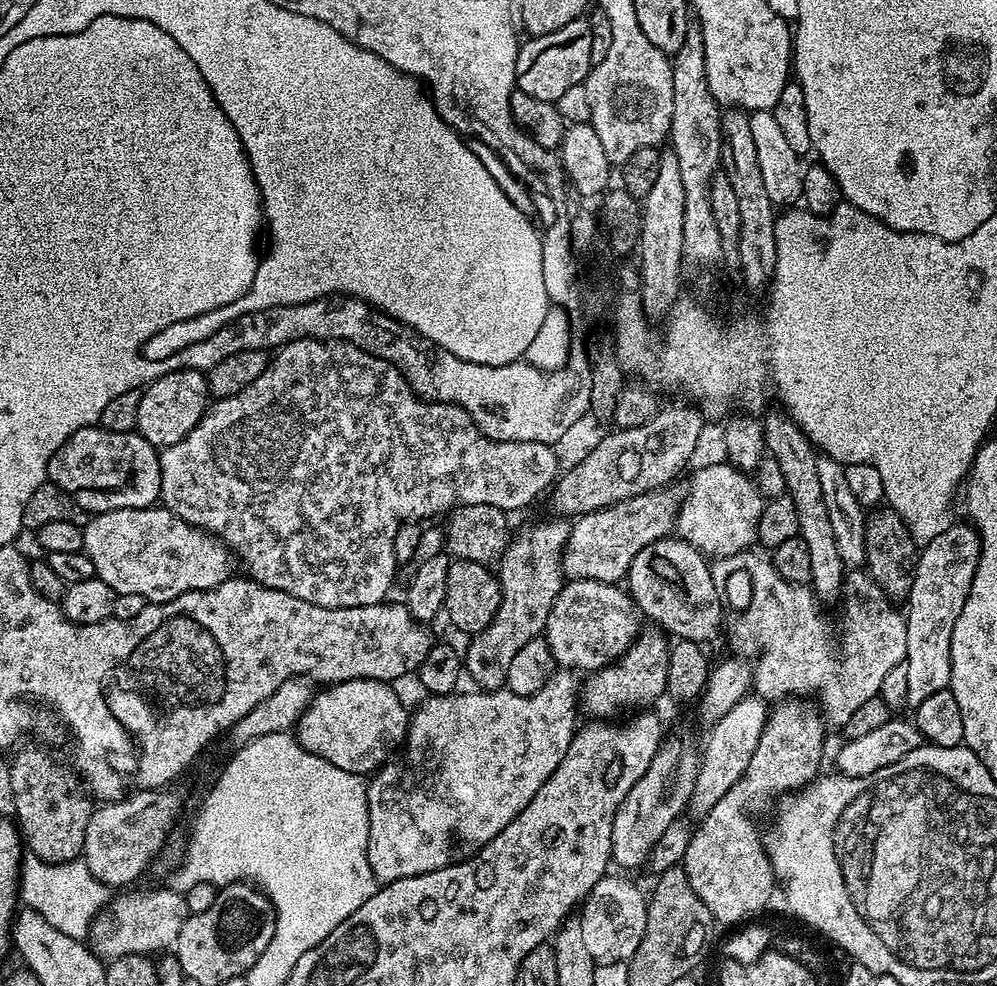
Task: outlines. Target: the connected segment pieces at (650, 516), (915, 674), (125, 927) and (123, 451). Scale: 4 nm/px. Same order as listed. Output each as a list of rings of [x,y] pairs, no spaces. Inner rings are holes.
[[[658,490],[638,494],[638,498],[626,498],[626,502],[594,510],[585,516],[577,516],[564,547],[564,575],[568,580],[593,580],[619,585],[627,577],[638,552],[664,538],[664,528],[658,524]]]
[[[953,524],[930,544],[921,547],[917,555],[915,578],[906,597],[909,609],[905,613],[907,702],[914,710],[931,695],[943,692],[951,685],[950,642],[954,623],[961,616],[966,598],[969,597],[981,554],[979,533],[971,525],[964,524]]]
[[[168,886],[158,892],[132,891],[136,890],[117,895],[120,897],[117,900],[115,897],[92,923],[90,947],[105,962],[123,956],[163,953],[175,945],[178,934],[182,934],[182,926],[188,921],[190,913],[185,893],[174,892]]]
[[[93,426],[74,434],[50,458],[48,480],[72,497],[72,503],[87,514],[150,508],[160,498],[160,452],[137,431],[112,433]]]

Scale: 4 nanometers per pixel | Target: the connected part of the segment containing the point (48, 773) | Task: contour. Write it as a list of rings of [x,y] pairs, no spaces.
[[[26,748],[10,766],[10,790],[18,816],[16,822],[27,849],[48,863],[68,863],[83,853],[86,826],[94,811],[94,800],[79,773],[58,762],[47,749]]]

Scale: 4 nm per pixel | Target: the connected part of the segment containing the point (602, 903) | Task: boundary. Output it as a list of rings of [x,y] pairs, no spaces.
[[[609,874],[595,884],[588,897],[585,897],[579,915],[582,938],[586,950],[597,965],[631,961],[645,936],[648,898],[630,880]]]

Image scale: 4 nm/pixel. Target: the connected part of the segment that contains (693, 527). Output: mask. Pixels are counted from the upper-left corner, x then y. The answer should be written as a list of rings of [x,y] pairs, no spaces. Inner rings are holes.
[[[731,463],[708,464],[688,480],[688,493],[683,493],[675,531],[679,539],[708,558],[736,556],[757,539],[759,519],[766,500],[755,483]]]

